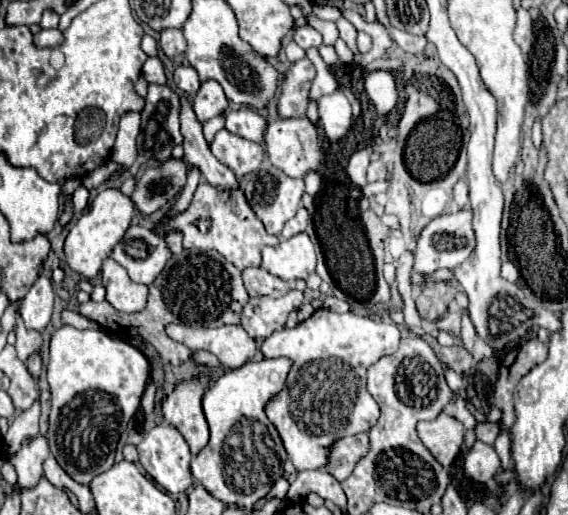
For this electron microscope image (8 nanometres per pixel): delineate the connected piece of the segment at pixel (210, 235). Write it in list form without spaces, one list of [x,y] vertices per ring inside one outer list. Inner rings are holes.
[[[203,182],[199,184],[199,188],[193,194],[193,202],[187,208],[187,212],[179,214],[173,220],[163,222],[163,232],[165,230],[181,230],[183,232],[183,244],[185,248],[215,248],[217,252],[221,252],[231,264],[235,264],[239,270],[245,270],[249,266],[259,266],[261,264],[261,250],[265,246],[277,246],[277,236],[271,236],[265,232],[263,224],[259,222],[259,218],[255,216],[255,212],[251,210],[251,206],[247,204],[245,196],[241,190],[235,192],[221,192],[215,186]],[[209,216],[213,220],[213,226],[207,234],[201,234],[195,226],[193,220]]]

